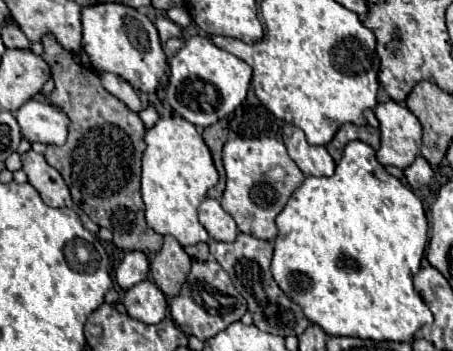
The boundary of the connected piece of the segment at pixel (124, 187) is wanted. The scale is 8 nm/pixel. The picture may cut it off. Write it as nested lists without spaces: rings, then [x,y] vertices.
[[[53,34],[43,36],[41,44],[43,58],[49,62],[55,80],[51,102],[55,106],[63,106],[71,118],[67,142],[61,146],[47,146],[47,164],[61,172],[71,190],[73,202],[95,224],[113,232],[115,246],[123,250],[143,250],[155,254],[163,246],[163,236],[147,226],[139,192],[145,124],[137,112],[129,110],[125,102],[103,88],[97,70],[79,64],[75,54],[65,50]]]

